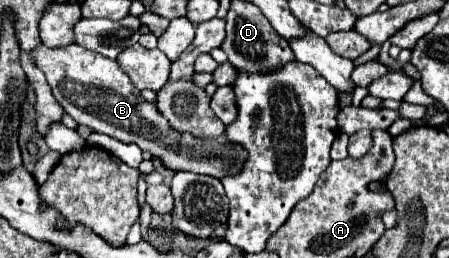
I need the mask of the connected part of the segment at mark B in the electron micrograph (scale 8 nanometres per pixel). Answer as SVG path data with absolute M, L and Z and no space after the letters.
M38 43L32 49L32 59L36 67L46 75L56 101L68 115L72 115L76 123L110 135L118 141L136 143L142 151L150 151L154 157L160 157L162 163L174 167L174 171L194 171L222 179L222 175L234 175L234 171L238 171L238 167L242 167L246 161L242 147L230 143L226 135L214 139L198 139L172 131L154 103L148 103L140 97L140 91L134 89L130 77L122 73L122 69L118 69L118 63L112 59L86 51L76 43L70 43L66 47L48 47L44 43Z

